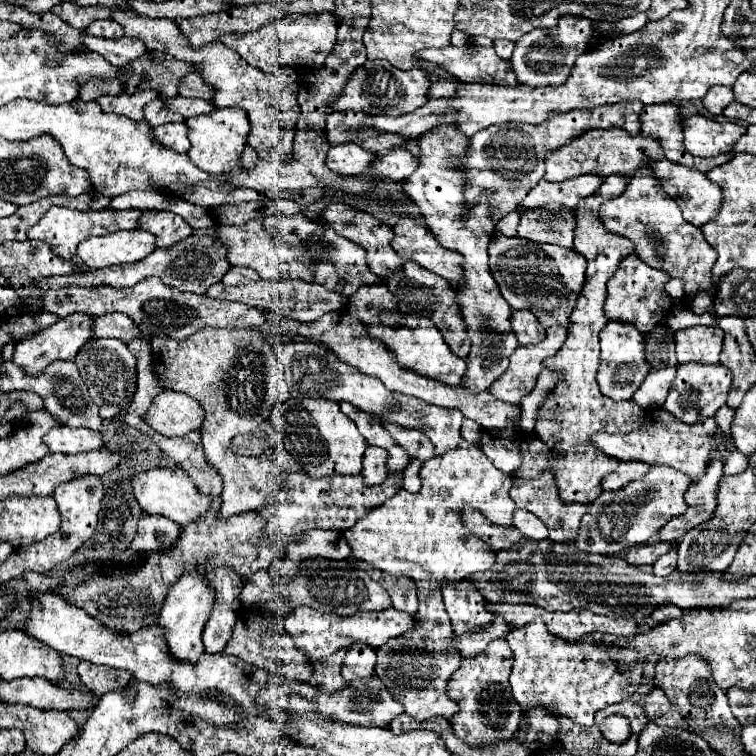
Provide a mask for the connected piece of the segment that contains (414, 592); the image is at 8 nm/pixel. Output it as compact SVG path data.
M385 577L381 579L381 585L389 591L393 607L407 611L409 615L415 615L419 609L419 589L413 579L407 577Z

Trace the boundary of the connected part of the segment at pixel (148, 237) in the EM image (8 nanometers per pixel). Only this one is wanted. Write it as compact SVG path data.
M133 229L105 237L89 237L79 243L77 257L89 269L103 269L111 265L141 261L155 249L157 249L155 235L141 229Z

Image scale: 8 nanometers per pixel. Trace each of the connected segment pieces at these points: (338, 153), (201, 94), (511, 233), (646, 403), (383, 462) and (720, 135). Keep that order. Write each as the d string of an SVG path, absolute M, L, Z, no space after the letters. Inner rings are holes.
M341 143L341 145L333 145L327 153L327 161L325 165L331 171L337 171L341 175L359 175L361 171L365 171L369 167L369 163L373 161L373 153L361 149L357 143Z
M193 73L193 75L187 75L185 81L181 83L181 91L179 91L183 97L197 97L197 99L205 99L205 101L211 101L215 91L213 87L209 87L199 73Z
M517 211L507 213L507 215L497 223L497 231L501 231L505 237L515 237L515 235L517 235L517 227L519 227L519 213L517 213Z
M665 367L665 369L653 369L647 373L647 379L639 385L633 399L641 403L645 409L657 409L663 407L665 397L671 389L671 383L675 379L677 367Z
M369 445L363 455L363 471L361 473L365 477L365 483L371 483L371 485L383 483L383 479L387 475L387 451L381 447Z
M705 115L685 119L685 149L695 157L713 157L731 151L745 127L731 121L715 121Z

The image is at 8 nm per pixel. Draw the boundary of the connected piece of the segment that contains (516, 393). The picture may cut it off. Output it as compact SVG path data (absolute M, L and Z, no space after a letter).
M551 327L541 343L519 345L511 355L509 369L501 379L497 379L497 383L493 383L493 387L489 387L489 391L505 403L519 405L521 397L533 389L541 369L545 367L545 359L553 357L563 347L565 339L567 333L563 333L563 327Z

